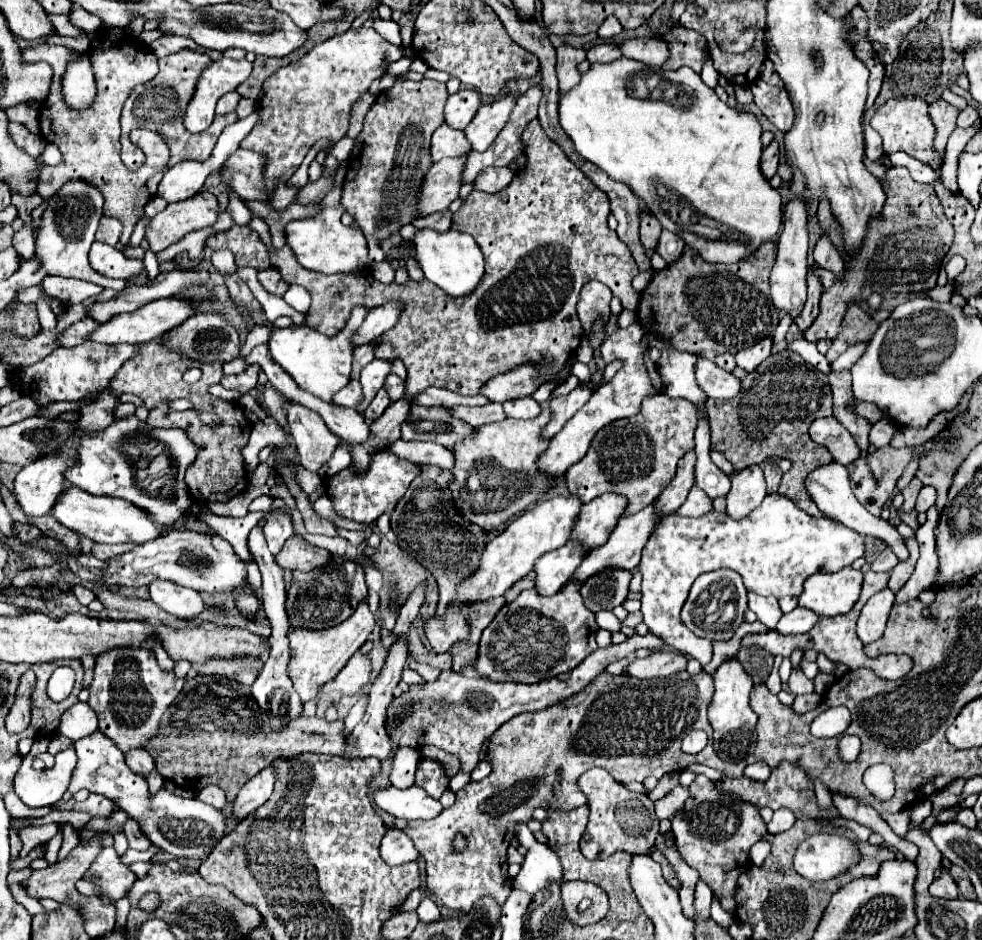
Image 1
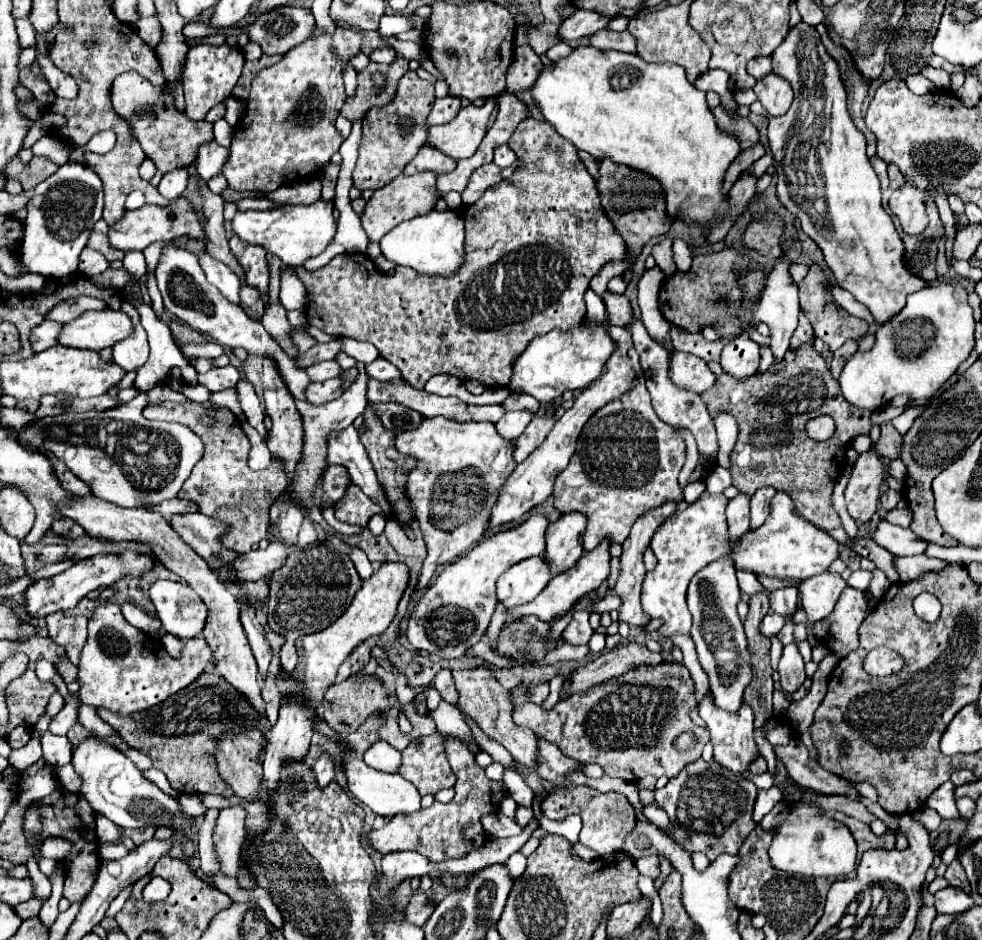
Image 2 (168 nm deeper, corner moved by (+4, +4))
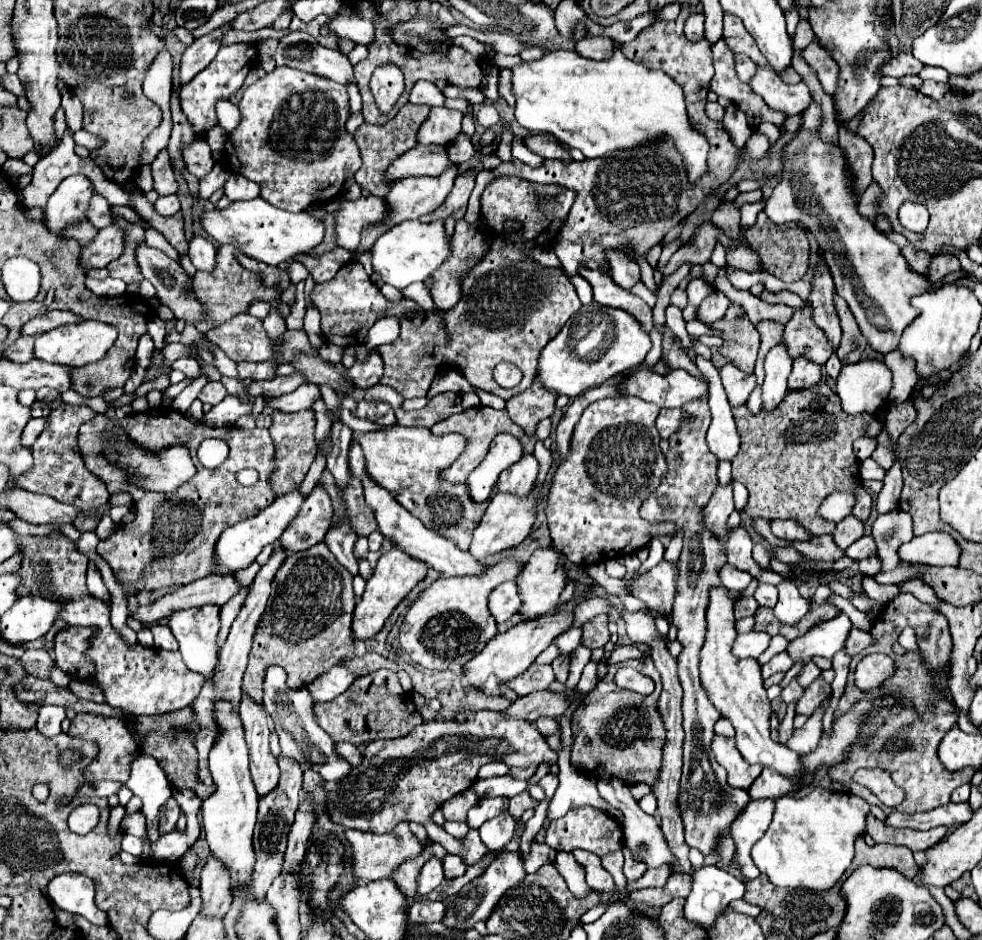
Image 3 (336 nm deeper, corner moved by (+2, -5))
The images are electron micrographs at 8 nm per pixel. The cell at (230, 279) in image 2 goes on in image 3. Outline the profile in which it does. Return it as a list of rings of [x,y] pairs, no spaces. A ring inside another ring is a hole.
[[[195,235],[189,243],[189,257],[199,271],[213,271],[215,269],[215,247],[211,241],[203,239],[201,235]]]

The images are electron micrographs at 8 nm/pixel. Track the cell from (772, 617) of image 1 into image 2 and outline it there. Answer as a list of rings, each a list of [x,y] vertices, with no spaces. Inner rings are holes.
[[[737,570],[737,580],[739,580],[739,588],[741,588],[743,592],[747,592],[749,596],[755,594],[755,592],[759,592],[759,588],[761,588],[761,584],[759,584],[759,580],[755,578],[753,572]]]

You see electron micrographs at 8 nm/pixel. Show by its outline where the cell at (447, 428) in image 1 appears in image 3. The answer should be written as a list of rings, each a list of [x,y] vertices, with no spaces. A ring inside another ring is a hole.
[[[359,401],[357,403],[357,411],[353,413],[357,417],[363,417],[371,423],[377,423],[381,427],[393,427],[397,425],[397,417],[393,413],[393,409],[387,405],[387,403],[381,403],[381,401]]]

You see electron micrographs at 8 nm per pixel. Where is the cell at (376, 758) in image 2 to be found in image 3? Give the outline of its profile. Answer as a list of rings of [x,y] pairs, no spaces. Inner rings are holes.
[[[337,743],[337,753],[343,755],[353,767],[357,767],[363,761],[363,753],[351,743]]]

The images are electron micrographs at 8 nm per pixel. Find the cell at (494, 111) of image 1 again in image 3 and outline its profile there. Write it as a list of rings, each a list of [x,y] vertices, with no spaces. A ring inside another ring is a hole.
[[[417,145],[391,163],[387,169],[387,179],[397,181],[411,175],[441,175],[443,171],[457,167],[457,163],[449,159],[447,149],[449,147],[439,145]]]

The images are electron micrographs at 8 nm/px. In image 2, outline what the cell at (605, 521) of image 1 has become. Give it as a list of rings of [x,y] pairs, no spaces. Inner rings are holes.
[[[565,514],[565,518],[549,524],[543,560],[549,564],[551,576],[569,570],[581,558],[581,530],[585,530],[585,518],[581,518],[581,514]]]

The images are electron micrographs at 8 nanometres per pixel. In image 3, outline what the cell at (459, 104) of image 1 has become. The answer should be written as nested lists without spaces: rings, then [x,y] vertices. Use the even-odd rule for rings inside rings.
[[[433,107],[429,117],[423,121],[423,127],[419,129],[419,143],[451,143],[457,133],[461,131],[461,119],[463,113],[447,107]]]

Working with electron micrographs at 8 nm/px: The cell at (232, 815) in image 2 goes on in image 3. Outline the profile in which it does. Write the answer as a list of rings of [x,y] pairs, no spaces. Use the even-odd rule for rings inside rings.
[[[209,853],[207,863],[201,871],[201,897],[203,909],[201,913],[223,917],[231,907],[231,883],[227,883],[227,871],[223,871],[223,863]]]

